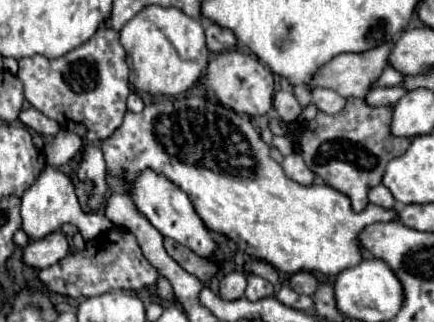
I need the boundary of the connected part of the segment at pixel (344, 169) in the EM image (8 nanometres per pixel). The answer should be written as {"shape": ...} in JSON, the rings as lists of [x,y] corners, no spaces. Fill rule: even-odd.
{"shape":[[[347,98],[345,108],[339,114],[323,114],[319,112],[315,120],[307,122],[301,140],[299,154],[305,164],[325,180],[325,184],[335,190],[347,194],[351,198],[351,206],[355,212],[361,212],[367,206],[367,192],[381,184],[385,166],[405,154],[411,140],[395,138],[389,132],[391,122],[391,106],[385,108],[369,108],[361,98]]]}

